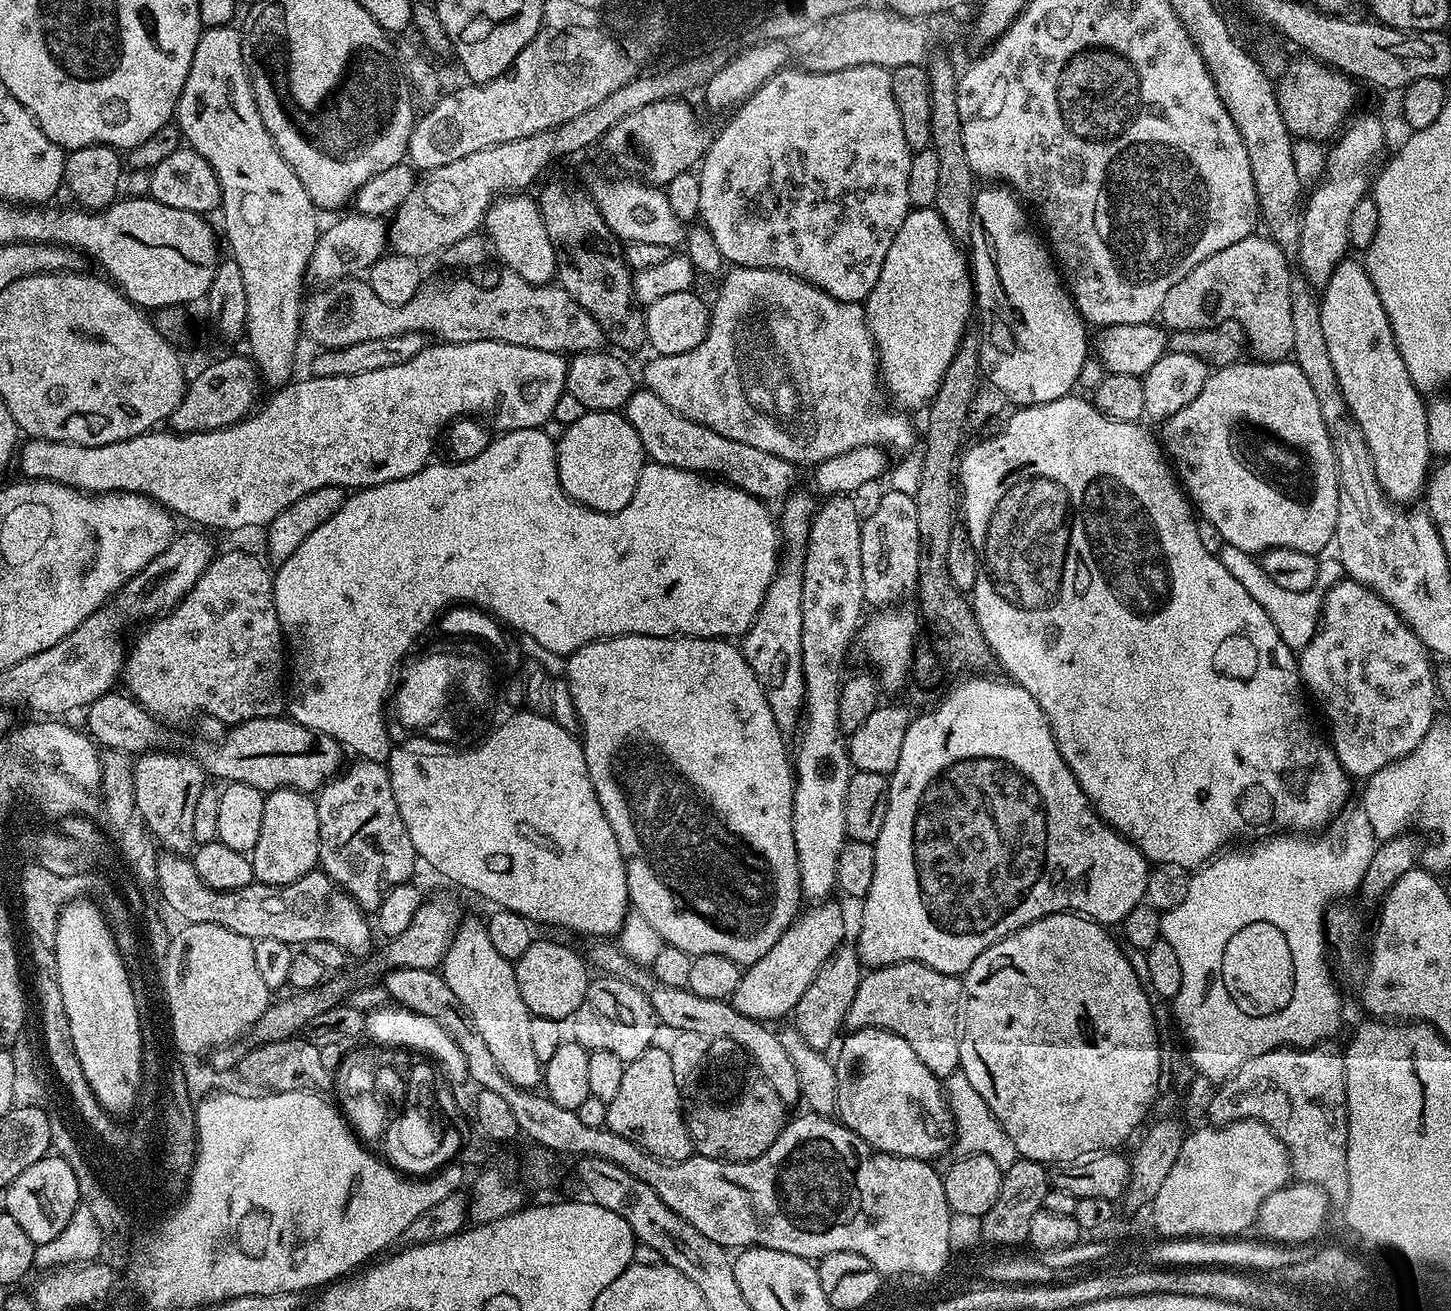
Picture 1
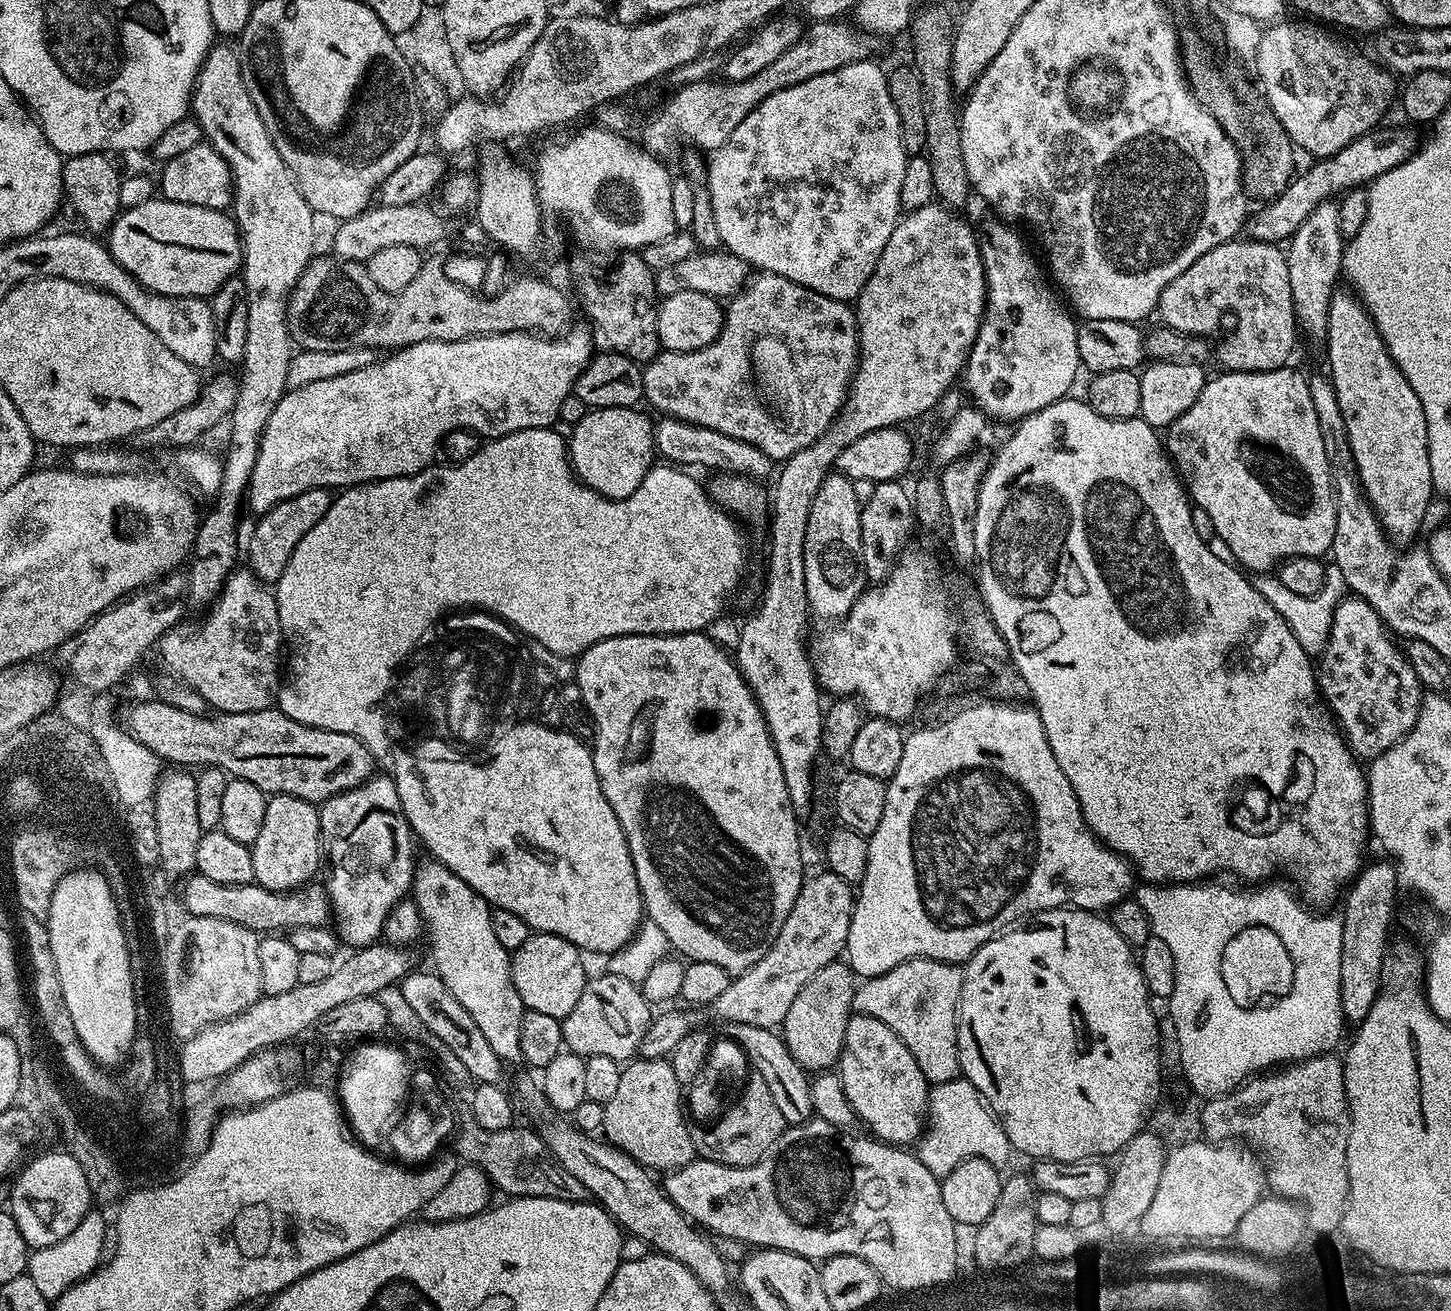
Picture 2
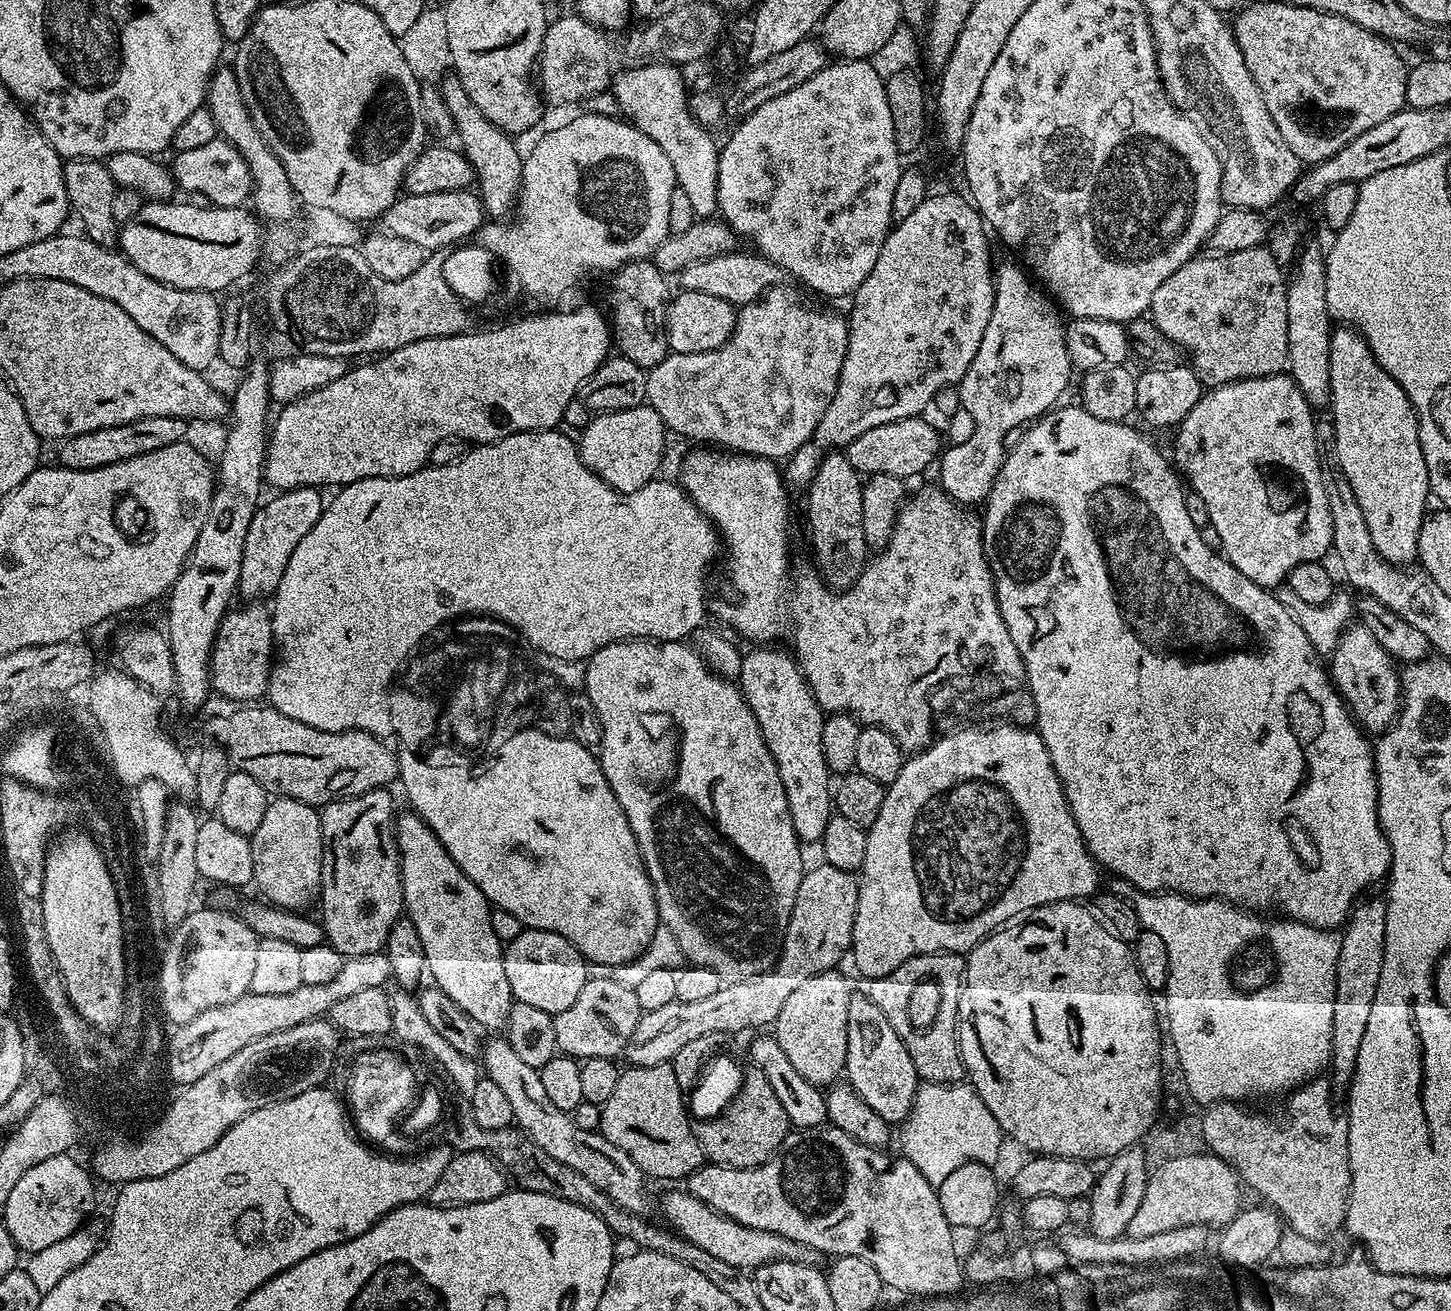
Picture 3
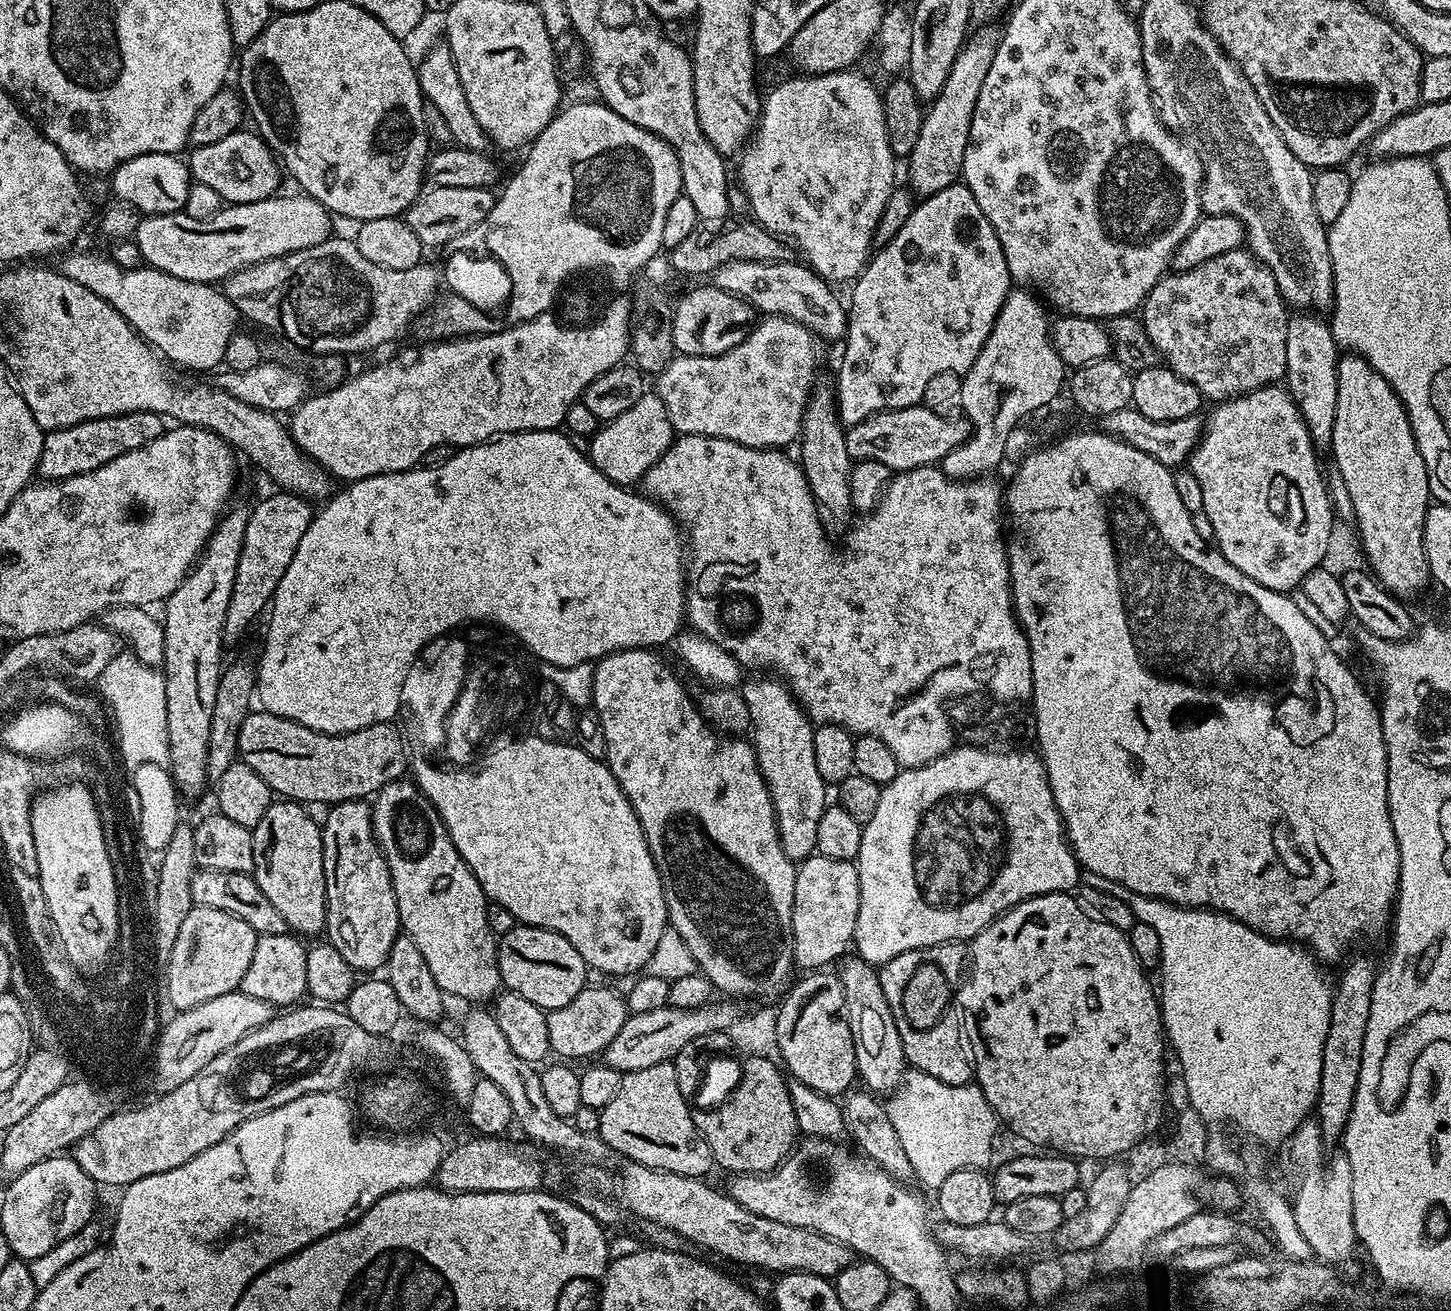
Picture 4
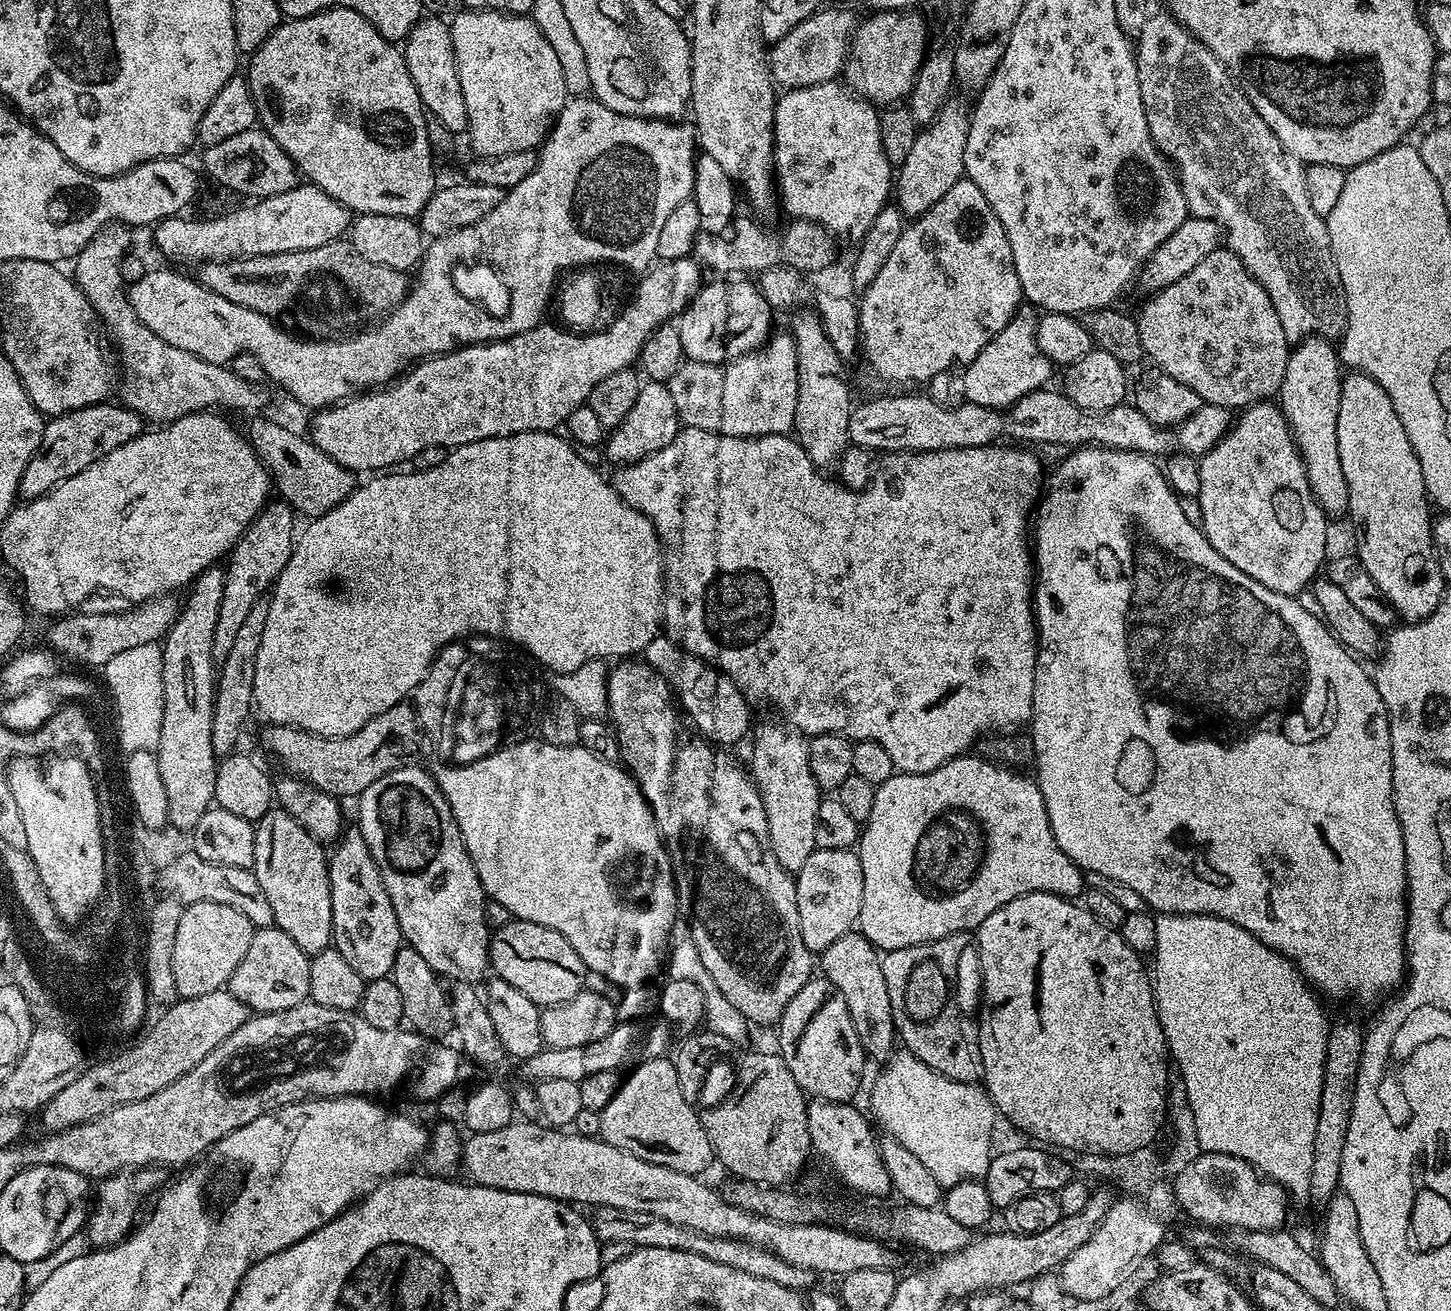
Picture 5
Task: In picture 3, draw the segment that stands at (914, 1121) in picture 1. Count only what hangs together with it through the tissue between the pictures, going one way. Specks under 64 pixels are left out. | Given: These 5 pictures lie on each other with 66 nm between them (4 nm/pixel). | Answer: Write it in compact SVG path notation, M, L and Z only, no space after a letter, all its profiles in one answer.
M853 994L850 998L848 1049L844 1070L847 1083L860 1095L862 1102L874 1110L874 1114L892 1126L908 1119L918 1087L914 1062L910 1062L910 1054L906 1046L902 1046L902 1038L894 1034L894 1026L886 1022L886 1014L882 1014L882 1010L878 1010L878 1006L874 1006L866 994Z

